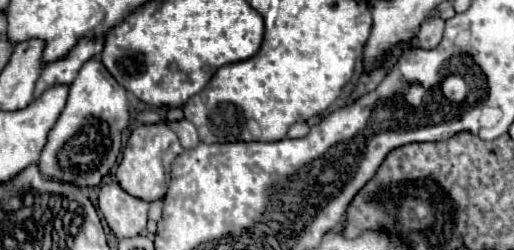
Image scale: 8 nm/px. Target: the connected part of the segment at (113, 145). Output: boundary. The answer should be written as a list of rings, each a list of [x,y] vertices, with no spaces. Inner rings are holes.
[[[89,60],[79,70],[75,82],[69,86],[67,104],[49,130],[47,144],[41,152],[39,166],[41,176],[57,178],[59,182],[73,184],[79,188],[93,188],[101,184],[101,178],[117,162],[121,150],[121,132],[129,122],[127,92],[117,80],[105,70],[99,60]]]

